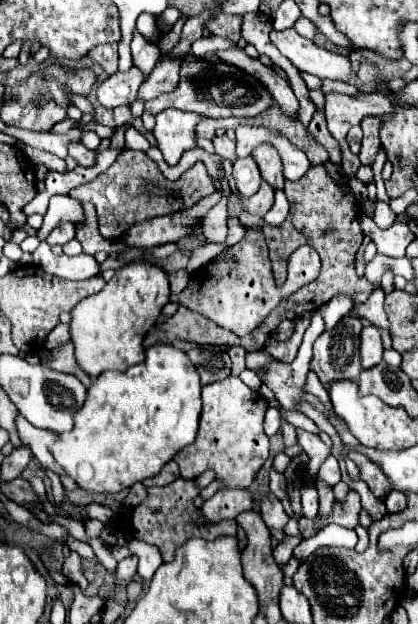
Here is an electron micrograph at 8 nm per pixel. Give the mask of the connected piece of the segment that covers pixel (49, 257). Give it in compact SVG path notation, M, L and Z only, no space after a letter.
M41 242L41 246L33 252L33 264L39 264L49 274L61 276L65 280L87 280L101 274L101 266L97 260L89 254L77 254L77 256L55 256L49 248L49 244Z

